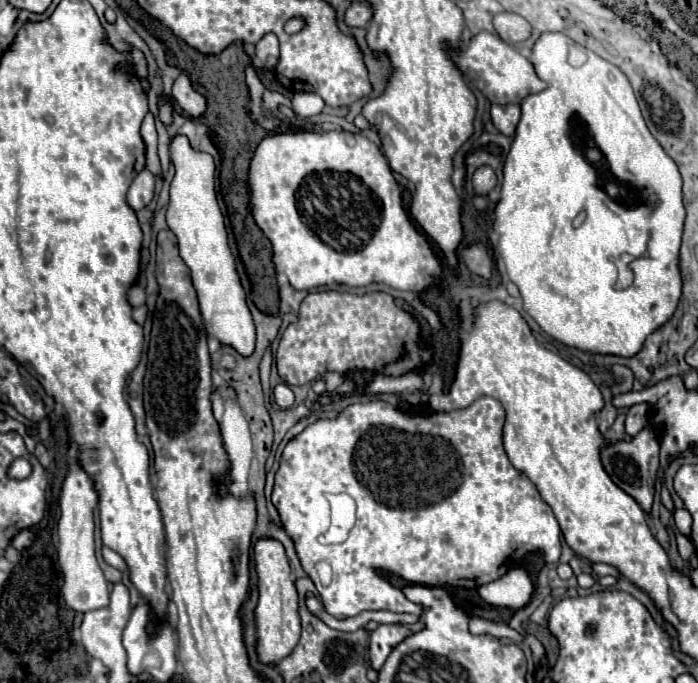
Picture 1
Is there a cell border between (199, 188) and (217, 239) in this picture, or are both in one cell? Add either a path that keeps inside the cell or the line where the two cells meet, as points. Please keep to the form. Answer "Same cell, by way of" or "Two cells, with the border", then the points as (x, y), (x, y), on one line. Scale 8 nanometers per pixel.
Same cell, by way of (210, 218)

